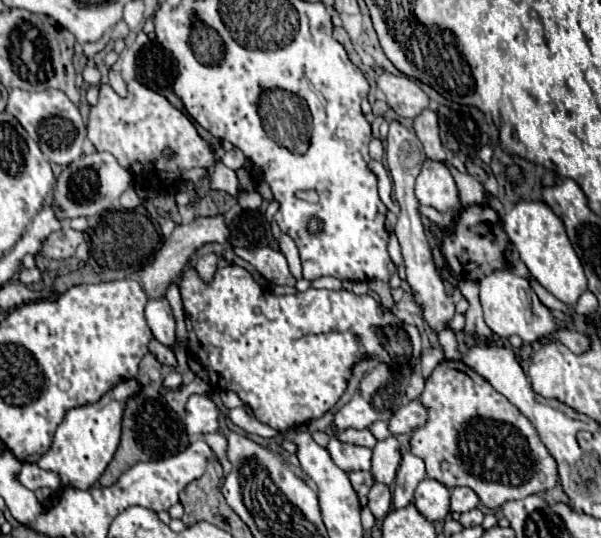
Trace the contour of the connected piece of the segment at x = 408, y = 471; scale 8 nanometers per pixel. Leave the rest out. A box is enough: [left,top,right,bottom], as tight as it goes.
[393,452,425,510]

